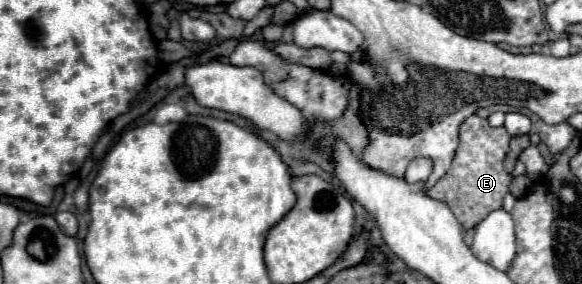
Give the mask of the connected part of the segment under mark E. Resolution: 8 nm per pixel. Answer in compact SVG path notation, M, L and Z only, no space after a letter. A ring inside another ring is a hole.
M472 115L462 121L458 139L460 145L448 173L432 189L428 189L428 197L444 201L454 213L454 217L460 221L462 229L470 231L480 221L484 221L488 213L500 209L504 197L510 193L512 175L504 169L510 135L504 127L492 127L486 119Z

